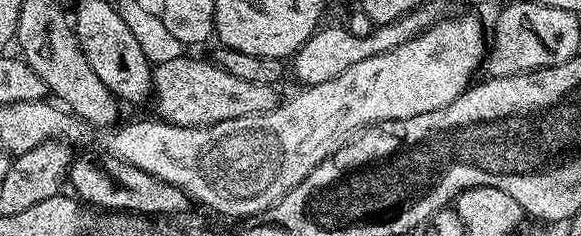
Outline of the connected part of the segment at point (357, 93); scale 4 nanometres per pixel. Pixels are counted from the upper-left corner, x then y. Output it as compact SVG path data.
M462 16L459 20L439 18L416 38L404 42L404 46L396 46L396 50L388 50L384 54L376 54L372 58L364 58L364 62L356 62L356 66L348 66L348 70L344 70L344 74L332 78L332 82L320 82L319 84L303 87L301 90L298 90L302 92L296 93L291 100L283 99L278 107L273 108L271 112L256 114L248 118L232 118L228 122L216 122L207 128L185 128L175 124L163 124L157 118L138 120L135 124L124 125L125 123L123 123L121 126L115 127L107 135L111 136L106 140L107 149L105 151L111 156L120 158L124 162L144 170L144 174L152 174L152 178L160 178L160 182L168 182L172 186L176 186L184 193L187 201L194 203L195 200L196 203L203 204L204 207L211 208L212 211L219 212L222 216L238 216L237 218L255 216L264 210L268 210L276 202L280 202L280 198L284 198L284 194L288 194L288 190L292 190L300 182L304 182L304 178L308 178L308 174L312 174L312 170L316 170L316 166L320 166L320 162L324 162L324 158L328 158L339 146L345 144L359 130L372 124L379 124L385 120L416 118L416 114L428 114L428 110L440 110L444 106L448 106L448 102L452 102L461 92L465 92L470 87L475 79L474 71L477 68L479 71L483 67L483 61L485 61L487 55L488 32L487 29L486 32L482 29L482 24L476 17Z

